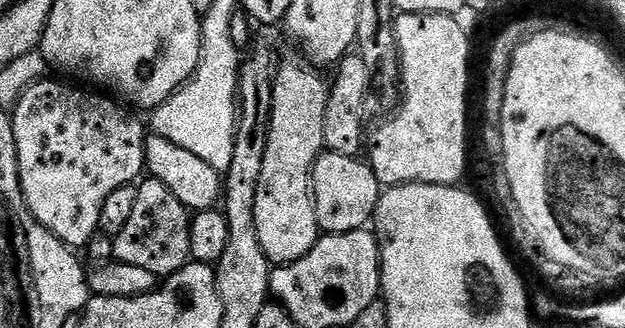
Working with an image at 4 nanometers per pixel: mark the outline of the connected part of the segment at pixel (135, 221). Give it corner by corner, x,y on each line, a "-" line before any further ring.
151,176
144,180
139,182
136,191
138,200
134,202
134,211
127,220
126,227
122,227
120,234
111,242
111,256
124,265
143,267
157,279
163,279
189,264
192,217
190,210
174,196
174,191
170,191
166,183

